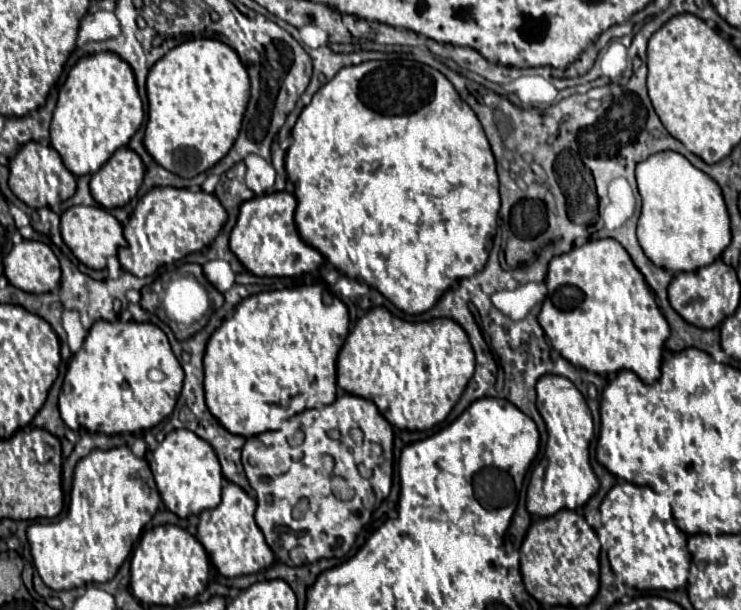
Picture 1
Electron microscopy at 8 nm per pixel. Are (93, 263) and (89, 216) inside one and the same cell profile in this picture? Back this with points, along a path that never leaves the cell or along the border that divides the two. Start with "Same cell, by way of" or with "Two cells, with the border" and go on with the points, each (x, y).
Same cell, by way of (88, 235)

